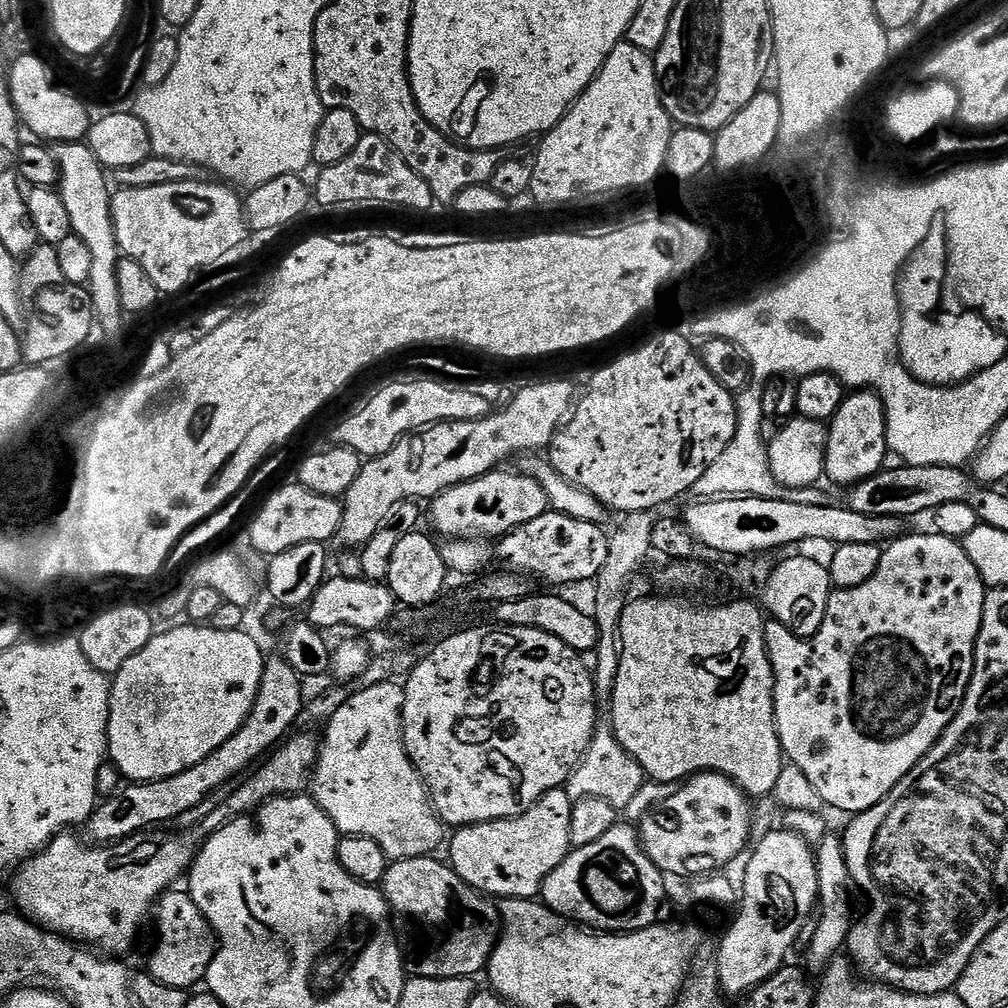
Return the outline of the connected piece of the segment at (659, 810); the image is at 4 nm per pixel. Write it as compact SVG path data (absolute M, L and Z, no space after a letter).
M702 772L681 783L669 800L664 800L644 815L644 819L638 824L640 845L644 847L644 853L654 862L654 866L658 866L669 877L703 878L724 870L744 847L749 847L753 817L754 808L749 797L745 796L735 782L721 776L719 772Z

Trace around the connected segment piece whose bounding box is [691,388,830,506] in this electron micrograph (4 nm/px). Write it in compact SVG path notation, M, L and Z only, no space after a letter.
M748 388L744 393L739 393L736 396L736 429L734 430L734 438L730 438L730 446L726 446L726 450L722 450L722 458L718 458L718 462L713 462L710 470L706 470L706 474L702 474L702 478L698 478L698 482L694 482L691 495L697 501L703 502L706 500L723 500L725 498L739 498L742 496L757 496L758 498L766 498L767 500L789 500L790 502L802 502L810 506L826 506L830 502L830 496L823 492L823 487L816 486L811 490L797 490L795 488L787 488L786 485L780 484L778 478L774 478L774 474L770 470L770 458L762 451L762 444L760 448L760 435L764 432L764 392L760 388Z

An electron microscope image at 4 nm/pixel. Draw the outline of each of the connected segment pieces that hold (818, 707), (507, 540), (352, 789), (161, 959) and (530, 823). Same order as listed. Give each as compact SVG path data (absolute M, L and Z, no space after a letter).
M905 534L891 541L884 548L878 570L874 570L874 574L866 578L862 586L836 588L823 605L822 615L819 617L820 629L813 634L812 640L799 640L784 624L765 623L766 650L774 674L774 710L780 747L783 748L785 757L796 764L810 780L828 808L830 806L840 812L855 814L870 810L875 804L882 802L882 798L886 798L890 790L894 790L894 786L898 786L898 782L902 782L902 778L906 778L906 774L910 774L910 770L914 770L914 766L940 741L940 736L948 729L964 701L976 661L976 639L984 617L986 585L978 570L974 570L974 562L970 562L961 541L939 534L931 535Z
M551 510L543 512L534 522L526 522L503 537L498 544L498 556L504 559L505 569L518 572L522 576L545 580L548 584L580 584L583 580L595 581L608 557L609 533L599 524L578 522L574 518L566 518L566 514L558 514Z
M389 682L376 686L371 686L368 690L362 690L356 693L346 702L344 706L339 707L338 712L329 718L326 723L324 734L322 733L322 743L320 745L320 754L317 758L315 771L312 773L310 781L310 795L312 799L318 802L318 806L322 806L322 810L330 818L330 822L334 822L336 831L341 836L361 836L362 838L374 838L374 842L378 842L378 846L382 846L384 853L388 855L389 861L405 860L406 858L418 858L419 856L433 855L437 850L436 847L443 845L446 840L445 825L436 814L435 808L432 806L431 799L428 795L428 788L424 784L424 780L418 774L418 770L410 762L410 758L404 749L404 689L399 683Z
M169 890L160 897L154 908L154 920L156 916L156 949L152 952L152 957L148 960L146 971L158 982L166 986L192 990L197 987L196 983L203 981L208 975L208 967L212 961L214 951L214 933L208 927L208 919L198 910L198 906L192 901L191 895L187 891Z
M558 787L546 793L521 816L455 829L446 844L447 859L452 869L485 897L500 896L504 900L530 900L539 897L544 891L546 878L567 858L572 848L572 805L565 789Z

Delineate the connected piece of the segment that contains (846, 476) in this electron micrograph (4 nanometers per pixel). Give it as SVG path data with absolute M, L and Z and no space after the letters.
M856 390L845 395L838 414L834 414L828 424L828 449L824 463L827 479L845 486L860 484L883 469L889 451L884 401L871 390Z

